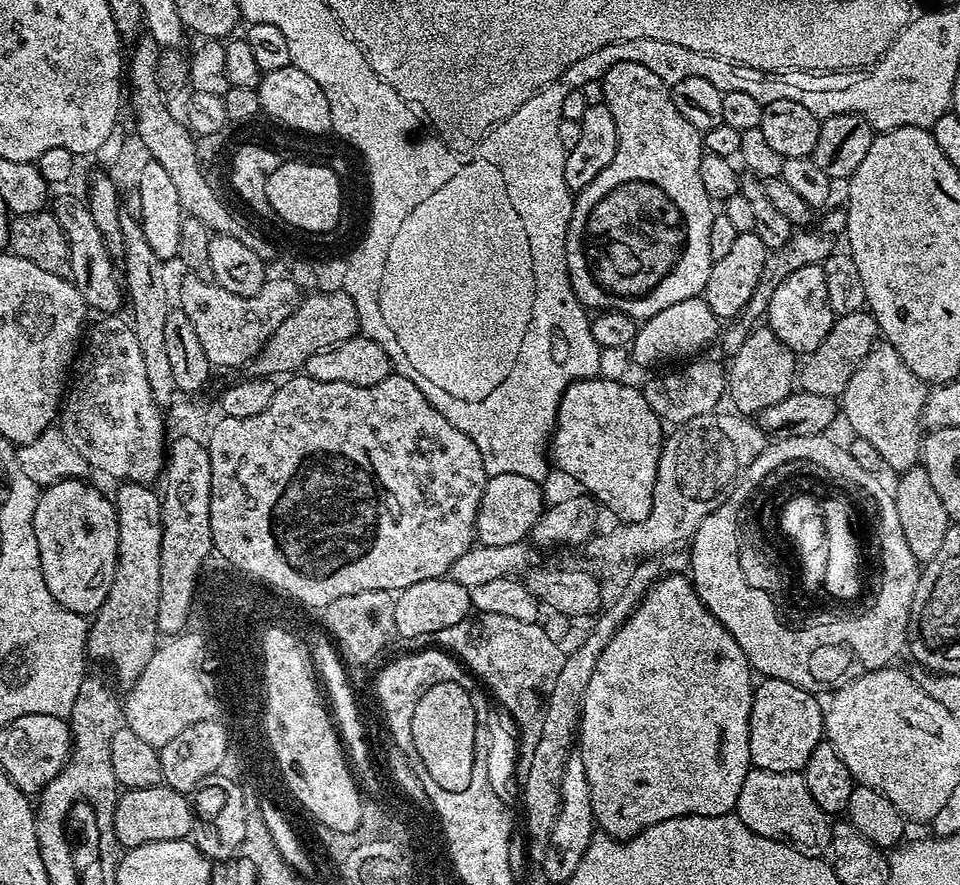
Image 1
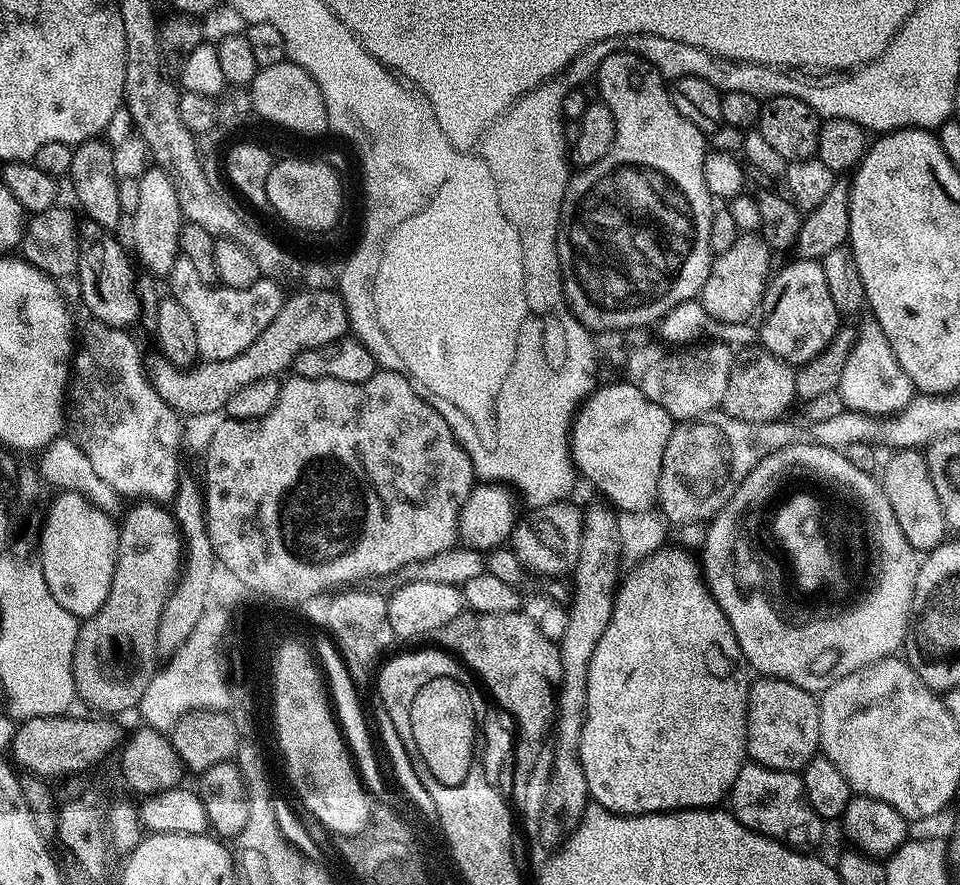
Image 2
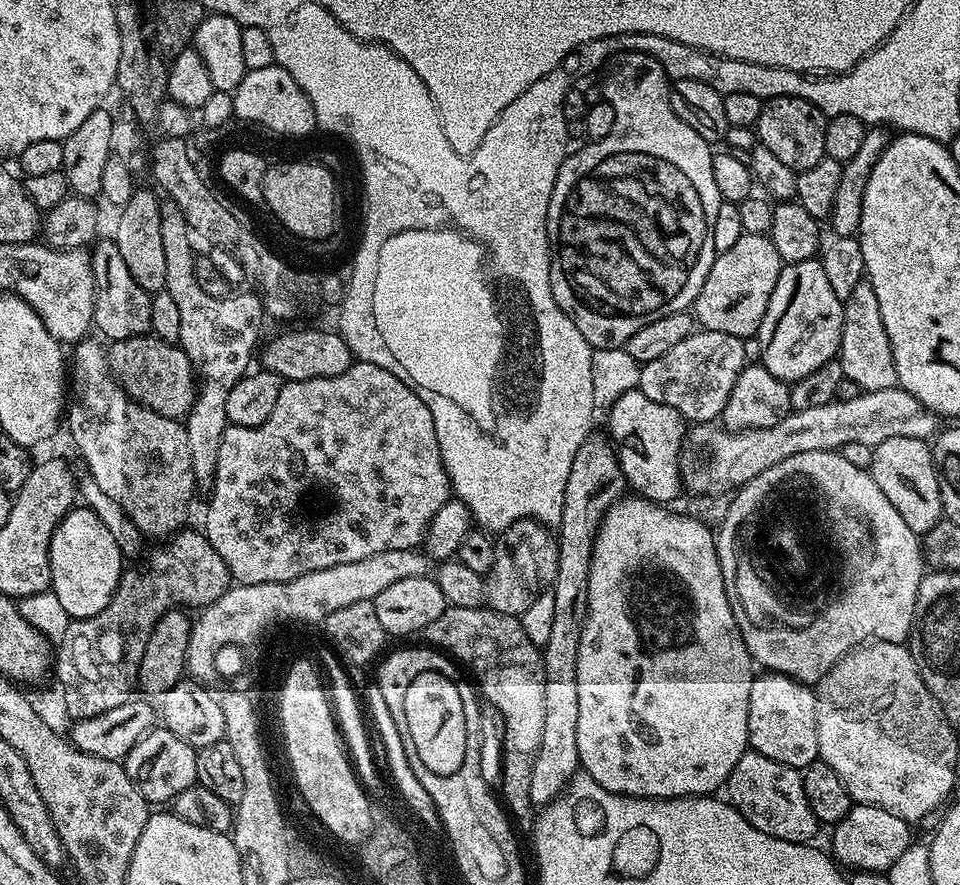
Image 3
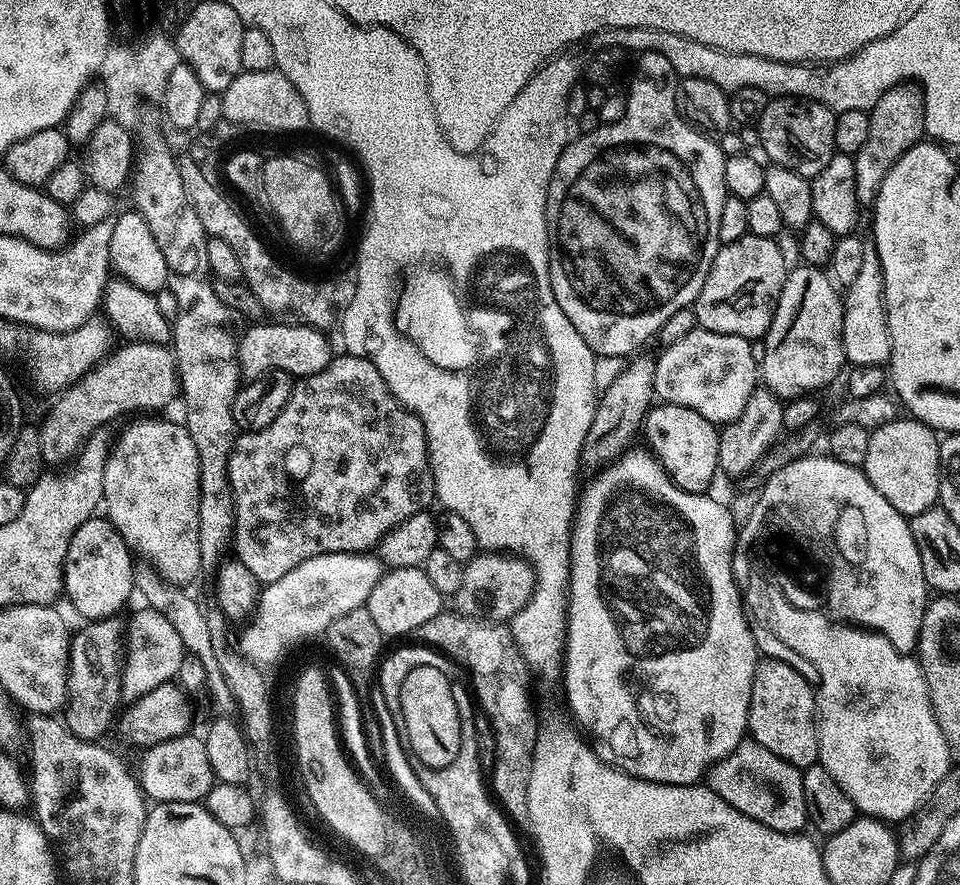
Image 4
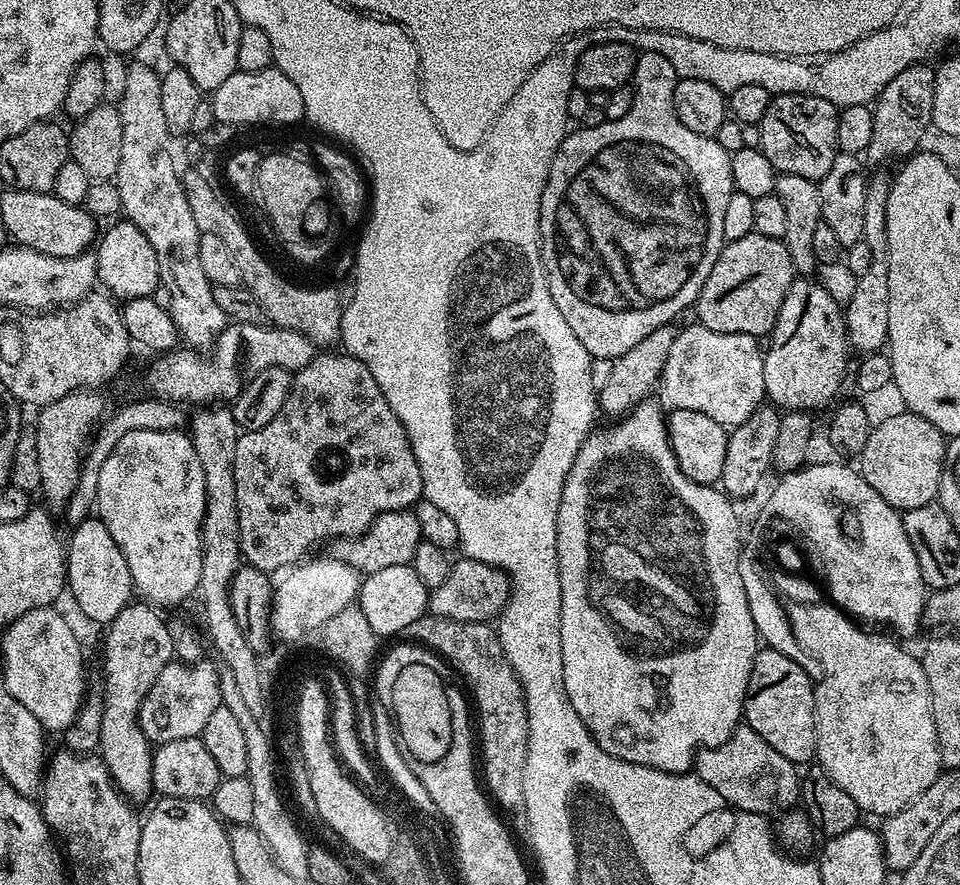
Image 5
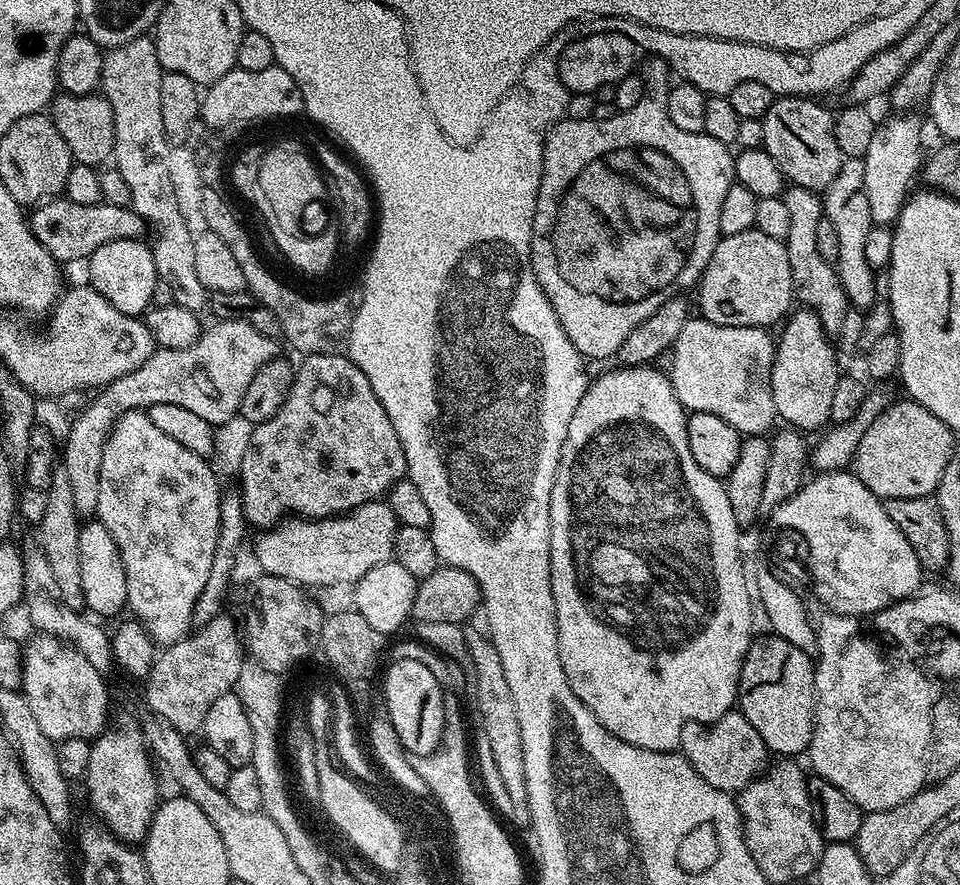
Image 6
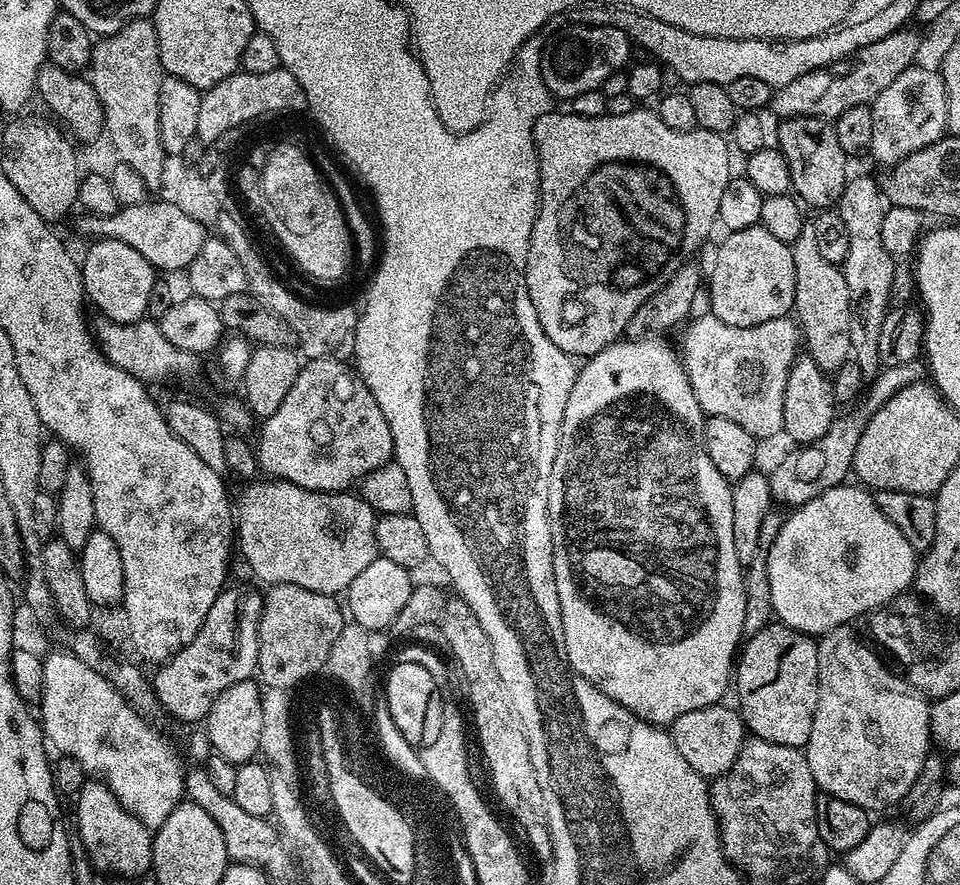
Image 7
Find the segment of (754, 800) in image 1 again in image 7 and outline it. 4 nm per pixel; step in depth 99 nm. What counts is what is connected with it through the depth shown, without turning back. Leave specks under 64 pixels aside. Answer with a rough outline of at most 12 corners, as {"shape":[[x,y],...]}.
{"shape":[[727,703],[670,726],[678,754],[705,778],[729,772],[746,739]]}

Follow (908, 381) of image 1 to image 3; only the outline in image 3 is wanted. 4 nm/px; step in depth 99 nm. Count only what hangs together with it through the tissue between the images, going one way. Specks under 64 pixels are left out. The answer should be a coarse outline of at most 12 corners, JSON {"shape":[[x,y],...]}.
{"shape":[[867,280],[844,301],[838,359],[865,392],[897,387]]}

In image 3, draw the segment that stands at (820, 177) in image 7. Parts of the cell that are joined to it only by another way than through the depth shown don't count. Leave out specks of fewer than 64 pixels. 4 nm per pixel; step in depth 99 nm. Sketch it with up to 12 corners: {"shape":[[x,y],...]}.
{"shape":[[797,96],[764,101],[759,143],[795,172],[825,156],[828,117]]}

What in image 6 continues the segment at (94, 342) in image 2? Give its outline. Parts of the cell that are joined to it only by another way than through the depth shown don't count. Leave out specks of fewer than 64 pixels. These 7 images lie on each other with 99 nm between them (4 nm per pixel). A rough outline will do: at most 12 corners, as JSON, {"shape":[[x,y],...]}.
{"shape":[[147,411],[102,450],[99,523],[157,645],[193,631],[222,484]]}

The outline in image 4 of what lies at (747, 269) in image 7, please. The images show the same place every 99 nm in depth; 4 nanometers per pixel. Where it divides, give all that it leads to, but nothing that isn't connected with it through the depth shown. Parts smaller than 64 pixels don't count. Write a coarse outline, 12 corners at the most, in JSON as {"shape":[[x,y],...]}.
{"shape":[[773,238],[720,245],[699,327],[768,335],[790,271]]}

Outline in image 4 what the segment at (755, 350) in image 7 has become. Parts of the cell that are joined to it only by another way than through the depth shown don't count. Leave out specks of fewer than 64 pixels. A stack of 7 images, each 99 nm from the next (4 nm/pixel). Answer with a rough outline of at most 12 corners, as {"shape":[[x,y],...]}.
{"shape":[[699,326],[655,357],[655,395],[723,426],[758,387],[752,341]]}

